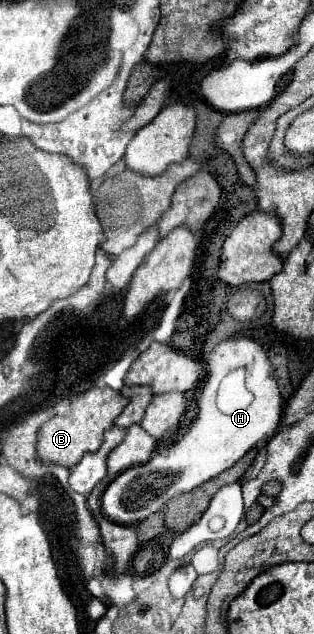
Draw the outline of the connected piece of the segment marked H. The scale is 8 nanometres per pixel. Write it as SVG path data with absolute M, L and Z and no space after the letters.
M247 336L223 340L207 356L207 364L209 376L201 390L199 414L191 430L165 454L157 454L147 464L125 470L107 486L101 508L109 520L125 526L145 520L159 512L173 496L191 492L219 476L259 440L271 438L277 432L283 400L271 374L269 358L257 340Z

